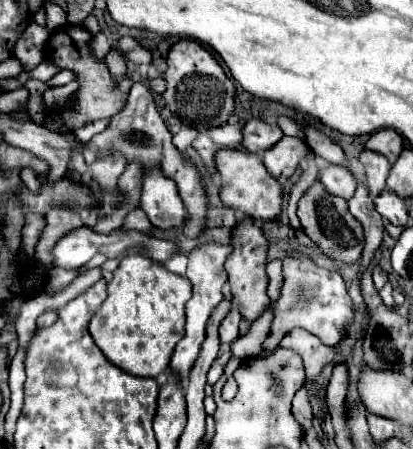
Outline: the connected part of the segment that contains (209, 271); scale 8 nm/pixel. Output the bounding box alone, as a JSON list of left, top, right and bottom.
[171,243,231,379]

